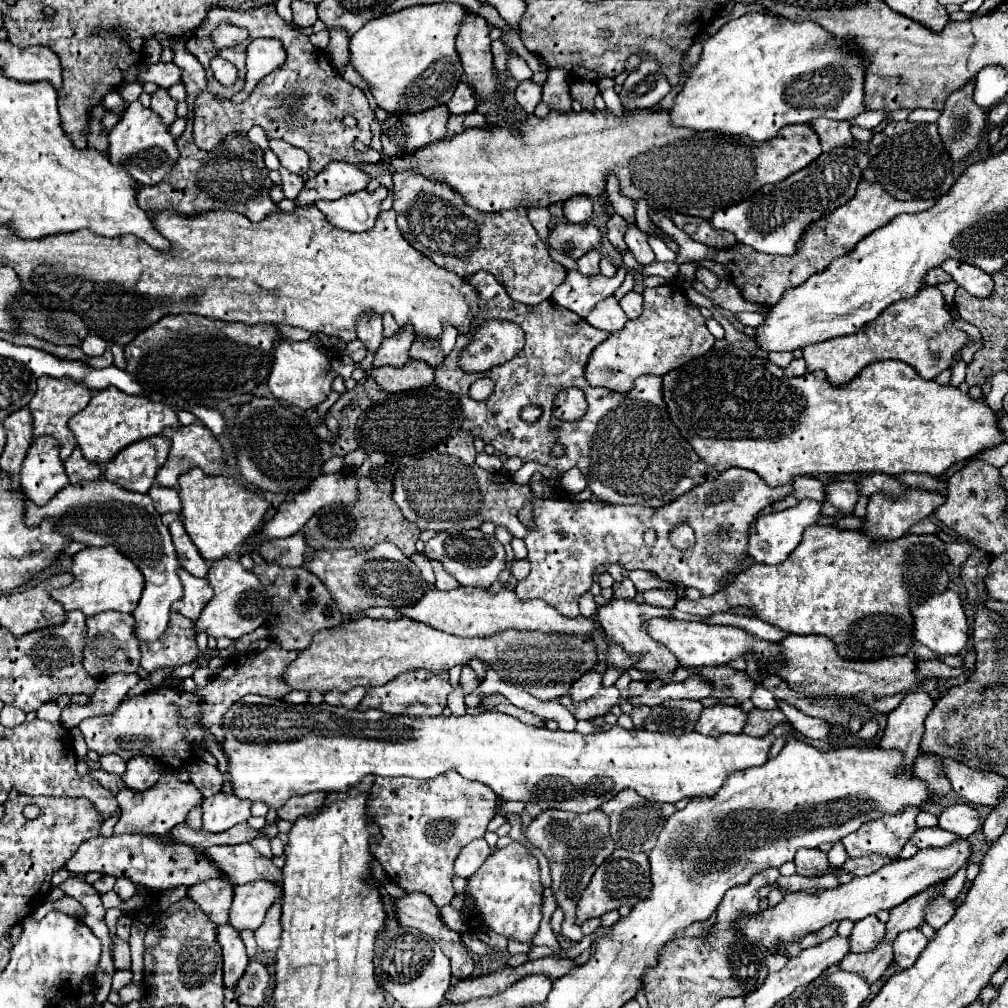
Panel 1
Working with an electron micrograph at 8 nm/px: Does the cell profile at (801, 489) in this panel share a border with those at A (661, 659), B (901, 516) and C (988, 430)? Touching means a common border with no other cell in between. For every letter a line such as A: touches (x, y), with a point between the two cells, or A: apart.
A: apart
B: apart
C: touches (799, 476)

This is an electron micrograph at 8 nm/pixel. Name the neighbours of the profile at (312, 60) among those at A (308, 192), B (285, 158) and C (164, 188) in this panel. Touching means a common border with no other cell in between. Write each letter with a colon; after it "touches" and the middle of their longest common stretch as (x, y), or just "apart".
A: touches (339, 161)
B: touches (295, 147)
C: touches (220, 145)

